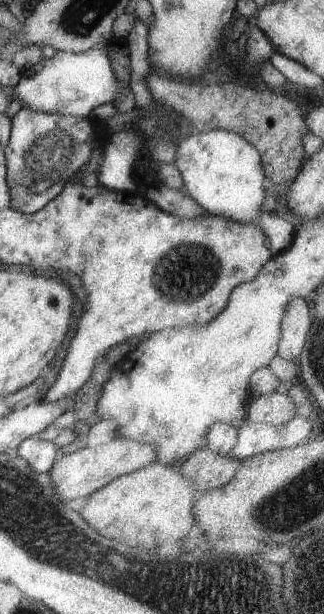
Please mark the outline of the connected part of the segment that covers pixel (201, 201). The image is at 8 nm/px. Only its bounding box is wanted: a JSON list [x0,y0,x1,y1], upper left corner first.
[175,129,293,252]

